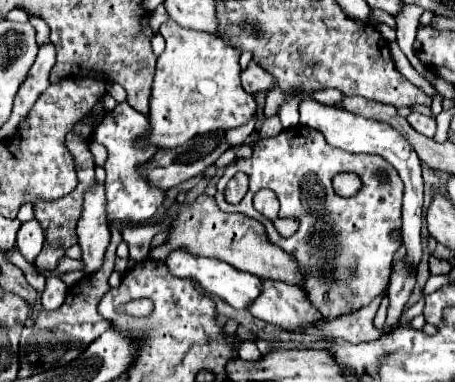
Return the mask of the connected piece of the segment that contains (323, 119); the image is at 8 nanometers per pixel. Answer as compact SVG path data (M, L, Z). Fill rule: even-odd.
M305 98L299 106L301 112L301 124L319 130L327 142L335 148L353 152L353 154L379 154L383 156L387 162L391 162L391 166L399 172L401 180L405 182L405 196L403 196L403 244L407 248L405 254L405 264L415 270L417 264L421 262L423 256L423 246L421 246L421 228L423 228L423 178L421 178L421 166L419 166L419 158L415 154L415 150L411 148L411 144L387 122L379 122L379 120L369 120L369 118L361 118L357 114L349 114L345 110L337 110L335 106L325 106L319 104L311 98Z

